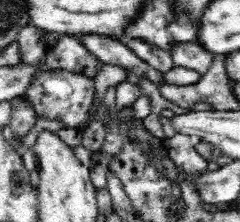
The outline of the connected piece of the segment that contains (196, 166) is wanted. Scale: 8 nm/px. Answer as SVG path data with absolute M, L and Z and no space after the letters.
M177 134L174 139L164 139L165 149L177 166L186 172L206 172L207 162L196 152L200 144L197 137L188 137Z

